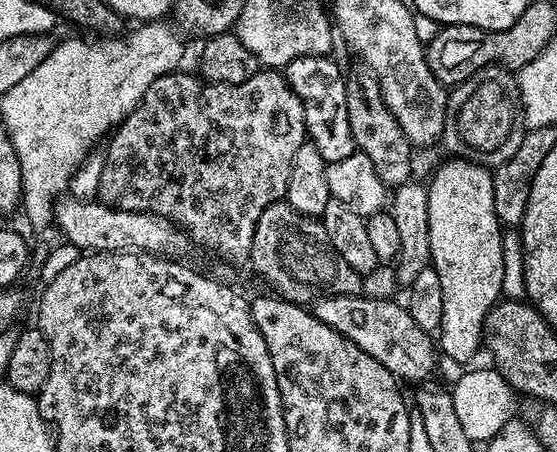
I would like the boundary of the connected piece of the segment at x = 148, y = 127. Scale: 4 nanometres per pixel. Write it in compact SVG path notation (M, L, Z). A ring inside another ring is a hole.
M270 67L263 68L256 75L252 75L252 79L244 79L244 83L235 85L214 85L211 81L203 81L201 76L193 72L192 74L182 72L166 73L160 79L156 79L156 83L152 83L152 87L144 91L144 99L140 99L140 103L123 119L122 124L113 130L109 138L110 146L107 147L102 157L103 171L100 173L100 183L97 185L97 200L104 205L111 205L113 209L160 215L184 230L195 246L203 245L208 252L215 253L216 256L223 257L226 261L249 262L256 223L269 205L285 198L288 175L292 171L292 155L296 155L297 149L308 140L302 100L294 94L285 76Z

